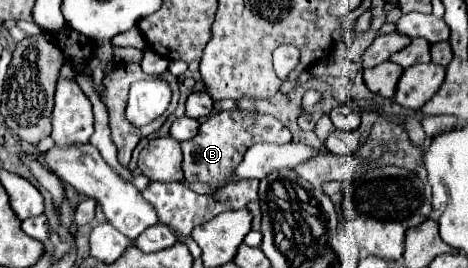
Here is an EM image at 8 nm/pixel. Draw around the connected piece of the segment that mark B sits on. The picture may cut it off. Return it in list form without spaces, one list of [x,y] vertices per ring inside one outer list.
[[[222,111],[216,115],[210,115],[202,121],[200,131],[194,139],[182,141],[180,147],[184,151],[184,177],[190,183],[202,181],[202,183],[224,183],[226,175],[230,175],[240,161],[244,159],[244,153],[254,143],[288,143],[292,141],[290,131],[272,115],[262,115],[256,111]]]

